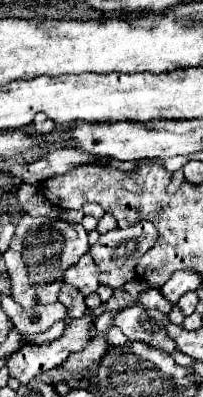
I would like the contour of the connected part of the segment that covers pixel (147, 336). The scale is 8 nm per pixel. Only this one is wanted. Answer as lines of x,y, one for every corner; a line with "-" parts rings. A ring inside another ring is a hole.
131,305
129,309
125,307
115,315
113,325
117,325
131,341
143,341
171,353
175,351
175,345
165,337
165,331
161,331
161,325
165,325
165,317
167,315
163,313

